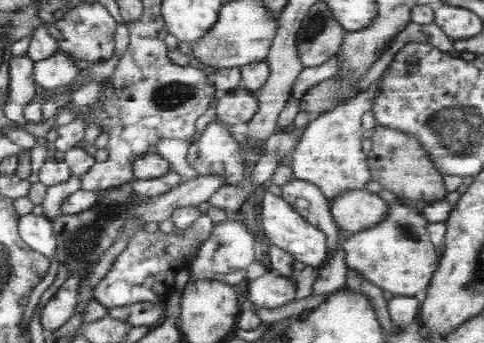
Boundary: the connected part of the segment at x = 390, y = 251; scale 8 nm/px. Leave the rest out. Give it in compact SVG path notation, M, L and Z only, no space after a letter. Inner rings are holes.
M396 197L386 215L373 226L351 233L343 241L346 269L354 270L371 285L392 295L421 296L437 269L436 250L427 235L428 222L408 198Z

